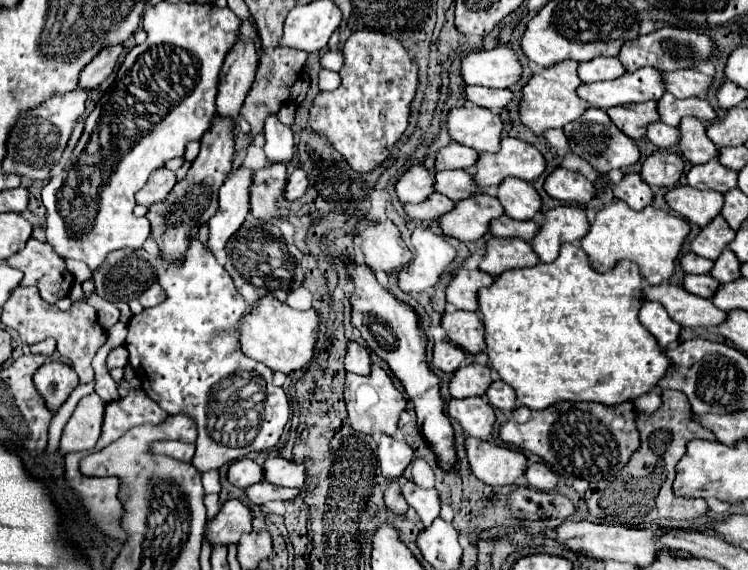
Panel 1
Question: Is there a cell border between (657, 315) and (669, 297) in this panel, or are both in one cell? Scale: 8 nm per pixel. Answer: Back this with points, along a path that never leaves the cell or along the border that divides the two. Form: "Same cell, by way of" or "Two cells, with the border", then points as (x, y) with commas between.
Two cells, with the border (645, 300), (663, 304), (669, 316), (682, 327)

